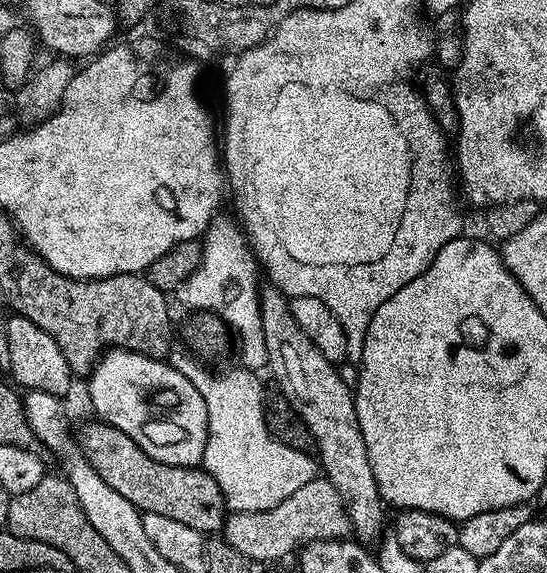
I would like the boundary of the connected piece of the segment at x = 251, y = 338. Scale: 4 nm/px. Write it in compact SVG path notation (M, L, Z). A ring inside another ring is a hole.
M234 219L211 221L211 227L202 241L203 257L199 269L180 286L177 299L188 304L199 314L210 314L222 318L232 333L239 332L239 361L248 370L268 367L265 336L261 334L259 313L259 289L261 281L255 277L257 260ZM240 232L240 234L239 234ZM244 240L244 241L243 241Z

